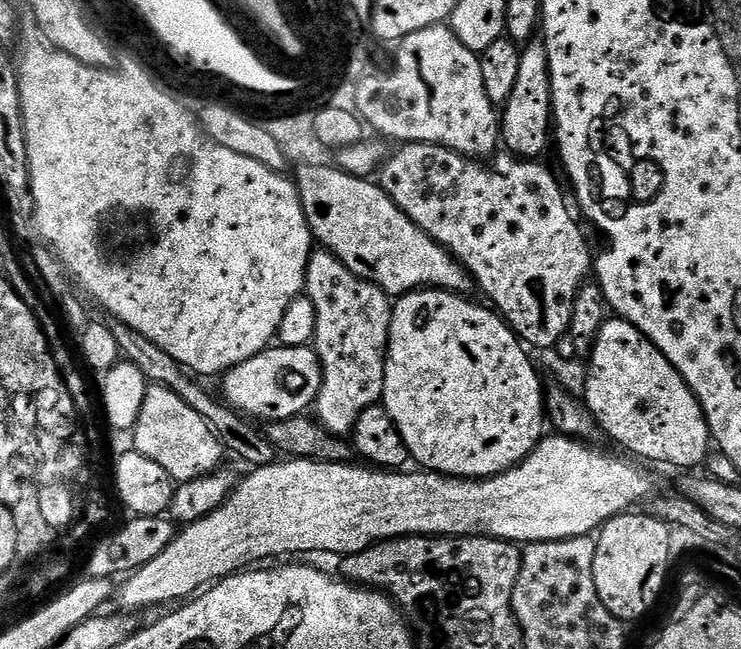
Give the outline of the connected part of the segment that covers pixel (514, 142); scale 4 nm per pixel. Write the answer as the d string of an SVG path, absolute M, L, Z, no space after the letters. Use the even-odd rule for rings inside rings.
M529 41L520 53L514 92L504 105L501 115L503 145L521 159L537 159L552 136L552 83L549 80L549 58L543 41Z

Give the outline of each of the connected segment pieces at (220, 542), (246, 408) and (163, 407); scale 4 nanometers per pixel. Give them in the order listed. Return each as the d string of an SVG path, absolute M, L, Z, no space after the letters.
M548 434L541 439L540 443L537 444L536 449L532 451L531 454L527 458L525 458L524 461L522 461L520 464L517 464L515 468L508 469L507 472L502 472L498 476L489 476L486 480L465 480L459 476L442 476L439 472L429 472L427 470L415 470L416 472L408 472L409 470L377 470L375 467L372 466L364 466L366 468L359 468L356 462L351 462L347 464L332 464L329 463L326 460L318 460L318 459L295 459L295 458L284 458L281 459L279 462L274 463L272 465L262 465L260 467L253 467L251 471L248 473L249 476L245 478L244 481L237 483L235 487L233 487L233 490L230 495L228 495L228 501L225 502L222 506L218 506L218 510L214 510L210 514L206 514L206 518L202 518L198 522L194 522L193 524L189 524L187 526L181 527L179 531L176 533L176 537L174 538L174 542L170 542L170 546L166 546L166 550L162 550L162 554L158 554L158 558L154 558L154 562L146 562L146 566L142 566L139 570L136 572L131 573L123 581L124 584L121 586L119 585L118 588L118 600L120 596L120 604L122 607L121 609L124 610L136 610L132 608L152 608L155 606L155 604L172 604L175 605L177 602L184 602L187 601L189 598L195 597L197 593L199 593L201 590L207 589L209 586L221 581L224 579L225 576L234 576L237 572L245 571L249 566L256 566L259 564L256 564L259 562L259 560L268 560L264 562L272 562L275 560L272 560L275 558L275 556L284 556L280 558L292 558L295 556L292 556L295 554L295 552L329 552L330 555L336 556L335 558L343 558L345 556L349 556L350 554L358 554L358 550L366 550L371 546L372 544L378 544L381 540L393 540L394 538L398 538L399 536L492 536L496 540L506 540L509 541L517 546L527 546L529 544L537 544L538 542L550 542L551 540L569 540L570 538L574 538L575 536L592 536L593 533L595 533L597 530L604 527L604 524L608 520L613 520L614 517L627 513L629 510L635 509L632 508L635 506L636 503L641 500L641 502L647 501L649 497L653 495L654 489L652 489L652 480L650 477L647 476L646 473L643 472L642 469L639 468L641 465L639 463L636 464L627 464L624 460L619 460L616 456L611 456L608 452L603 452L600 448L591 448L593 445L591 443L575 439L570 436L561 436L559 434Z
M269 346L254 358L223 373L223 399L248 418L273 422L307 413L316 403L322 386L322 366L315 347Z
M153 383L146 390L142 414L138 414L138 422L130 433L130 439L136 443L133 444L135 451L150 458L150 462L158 462L158 466L162 466L162 470L166 470L166 474L177 485L217 471L226 457L221 437L208 420L164 384Z

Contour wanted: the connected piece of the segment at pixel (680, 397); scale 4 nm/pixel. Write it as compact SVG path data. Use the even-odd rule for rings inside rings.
M619 318L605 320L592 344L586 367L587 380L582 400L596 419L601 433L605 432L610 439L617 440L626 451L641 456L636 457L641 461L653 460L656 464L692 468L688 470L699 469L705 463L714 441L698 398L682 378L680 371L632 323Z

